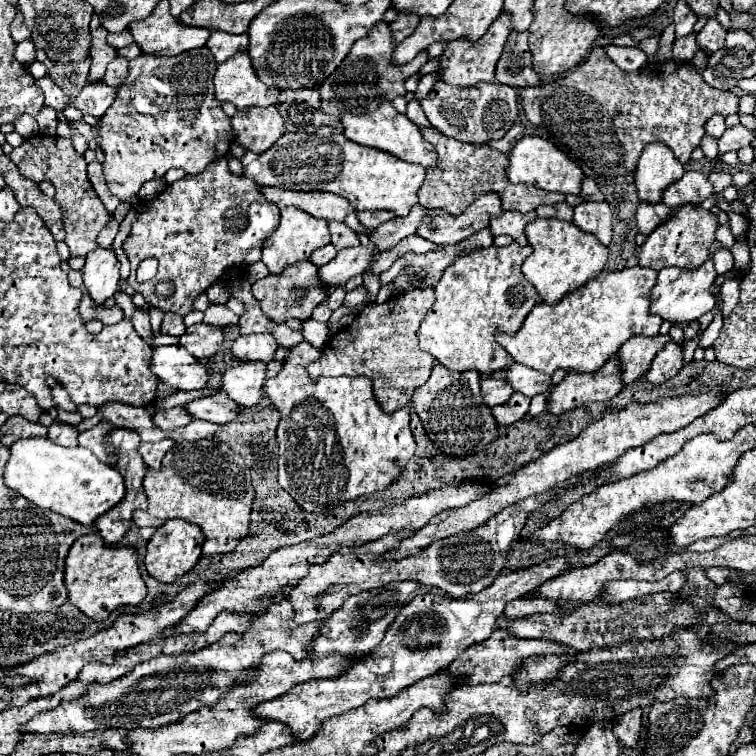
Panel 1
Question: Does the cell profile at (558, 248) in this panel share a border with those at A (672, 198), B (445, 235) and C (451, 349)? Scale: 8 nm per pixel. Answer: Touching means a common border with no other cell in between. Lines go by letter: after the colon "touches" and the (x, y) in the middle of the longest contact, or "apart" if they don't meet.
A: apart
B: apart
C: touches (526, 276)

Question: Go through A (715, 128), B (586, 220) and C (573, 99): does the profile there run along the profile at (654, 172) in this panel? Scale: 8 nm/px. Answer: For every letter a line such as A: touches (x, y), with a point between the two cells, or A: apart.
A: apart
B: apart
C: touches (660, 143)

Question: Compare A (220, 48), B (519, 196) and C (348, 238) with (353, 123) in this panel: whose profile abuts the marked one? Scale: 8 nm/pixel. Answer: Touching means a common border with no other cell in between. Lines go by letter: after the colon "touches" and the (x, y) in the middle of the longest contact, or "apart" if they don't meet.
A: apart
B: touches (434, 147)
C: apart

